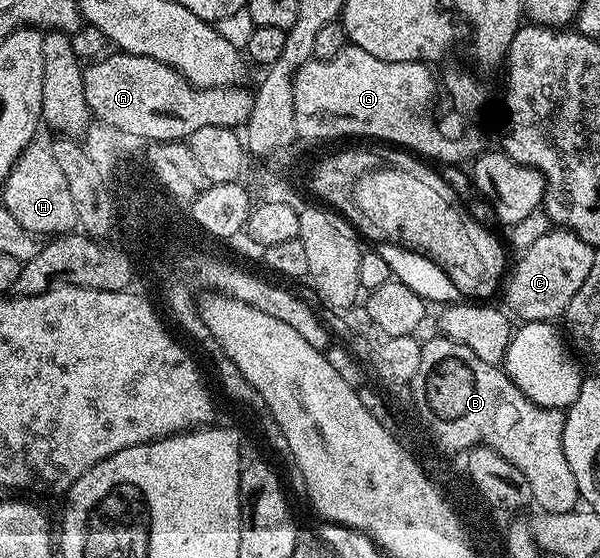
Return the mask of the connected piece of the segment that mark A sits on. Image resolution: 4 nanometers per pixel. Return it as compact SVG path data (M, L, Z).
M114 51L110 54L102 55L100 58L94 59L83 71L83 90L90 113L100 123L115 127L121 130L126 136L145 140L144 142L185 142L191 134L195 134L195 130L203 130L203 126L223 126L224 128L236 129L238 126L244 125L248 120L251 110L253 109L253 92L250 89L241 88L242 86L230 86L228 88L194 88L184 76L180 76L176 70L169 64L159 62L155 58L147 58L146 56L136 56L130 52Z

